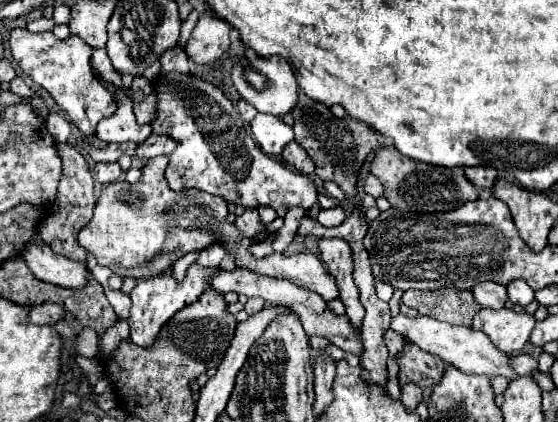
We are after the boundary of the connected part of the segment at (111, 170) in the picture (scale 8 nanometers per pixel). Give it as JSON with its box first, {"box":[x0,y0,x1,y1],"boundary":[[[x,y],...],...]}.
{"box":[95,162,121,184],"boundary":[[[99,162],[95,166],[95,180],[101,184],[109,184],[109,182],[119,180],[119,172],[121,168],[117,162]]]}

